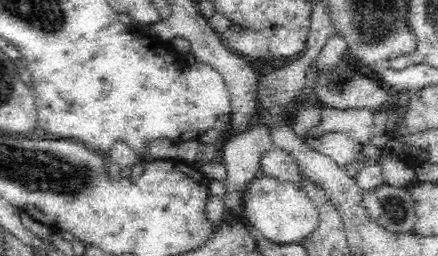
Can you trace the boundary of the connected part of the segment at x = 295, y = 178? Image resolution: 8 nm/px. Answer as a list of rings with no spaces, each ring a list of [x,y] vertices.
[[[273,149],[273,151],[267,151],[261,155],[261,173],[263,175],[269,175],[269,177],[275,177],[279,181],[293,181],[293,183],[301,183],[301,177],[305,175],[295,159],[287,153],[287,151],[281,151],[281,149]]]

